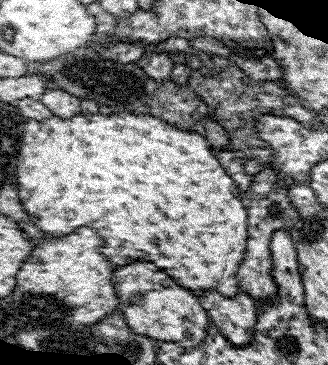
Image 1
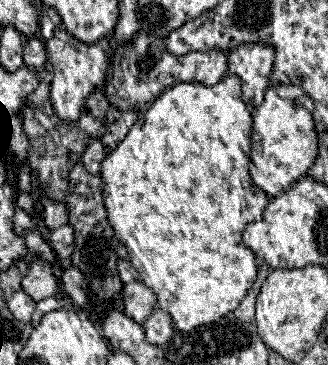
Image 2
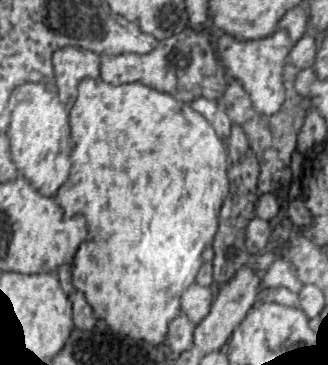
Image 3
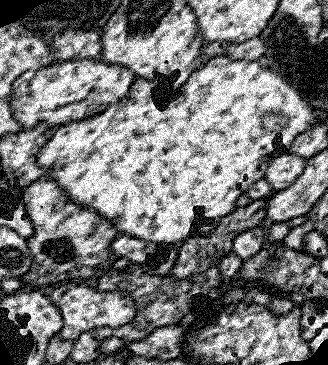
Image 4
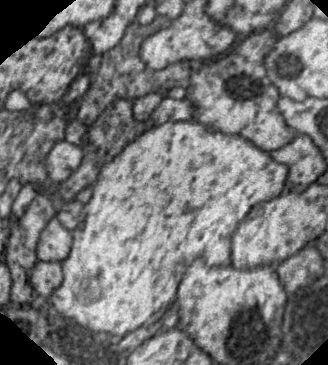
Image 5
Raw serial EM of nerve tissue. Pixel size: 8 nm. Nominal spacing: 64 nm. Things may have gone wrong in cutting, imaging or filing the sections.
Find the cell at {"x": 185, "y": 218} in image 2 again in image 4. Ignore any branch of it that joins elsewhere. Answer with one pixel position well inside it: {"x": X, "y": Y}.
{"x": 163, "y": 168}

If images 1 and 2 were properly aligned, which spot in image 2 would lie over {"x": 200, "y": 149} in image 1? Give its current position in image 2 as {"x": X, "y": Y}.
{"x": 113, "y": 162}

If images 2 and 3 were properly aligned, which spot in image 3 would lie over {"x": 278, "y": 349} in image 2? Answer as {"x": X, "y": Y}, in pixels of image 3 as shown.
{"x": 47, "y": 356}

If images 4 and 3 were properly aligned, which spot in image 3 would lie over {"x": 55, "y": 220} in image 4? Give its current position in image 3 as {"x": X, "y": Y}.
{"x": 147, "y": 70}

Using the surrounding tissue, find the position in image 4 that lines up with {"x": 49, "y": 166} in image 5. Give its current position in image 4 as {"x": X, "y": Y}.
{"x": 260, "y": 239}

